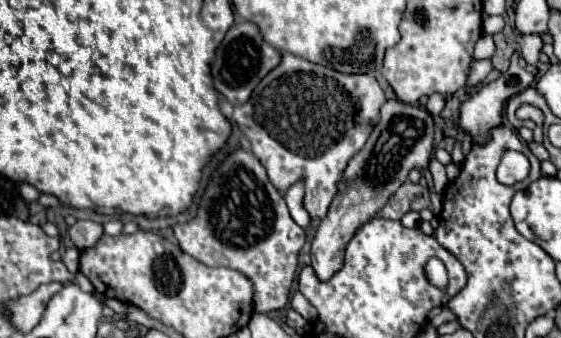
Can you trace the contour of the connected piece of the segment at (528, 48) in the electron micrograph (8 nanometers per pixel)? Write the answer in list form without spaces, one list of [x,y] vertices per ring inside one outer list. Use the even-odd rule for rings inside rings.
[[[522,35],[518,39],[518,45],[520,45],[520,53],[522,53],[524,61],[528,65],[536,65],[540,49],[542,49],[542,39],[538,35]]]

